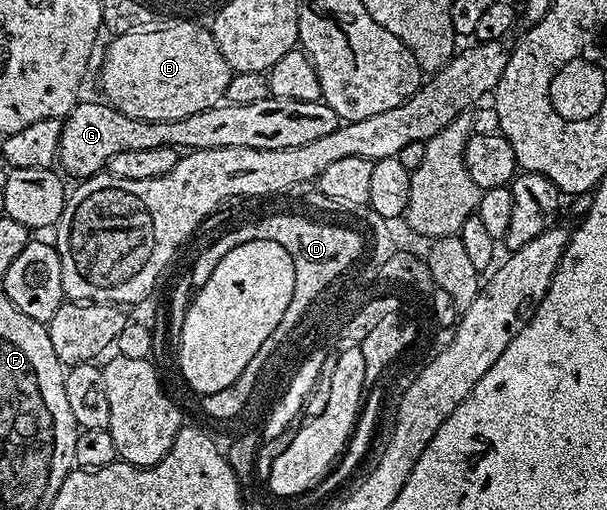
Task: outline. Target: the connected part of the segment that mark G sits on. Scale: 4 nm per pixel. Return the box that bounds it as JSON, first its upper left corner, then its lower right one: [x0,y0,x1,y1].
[57,96,341,180]

